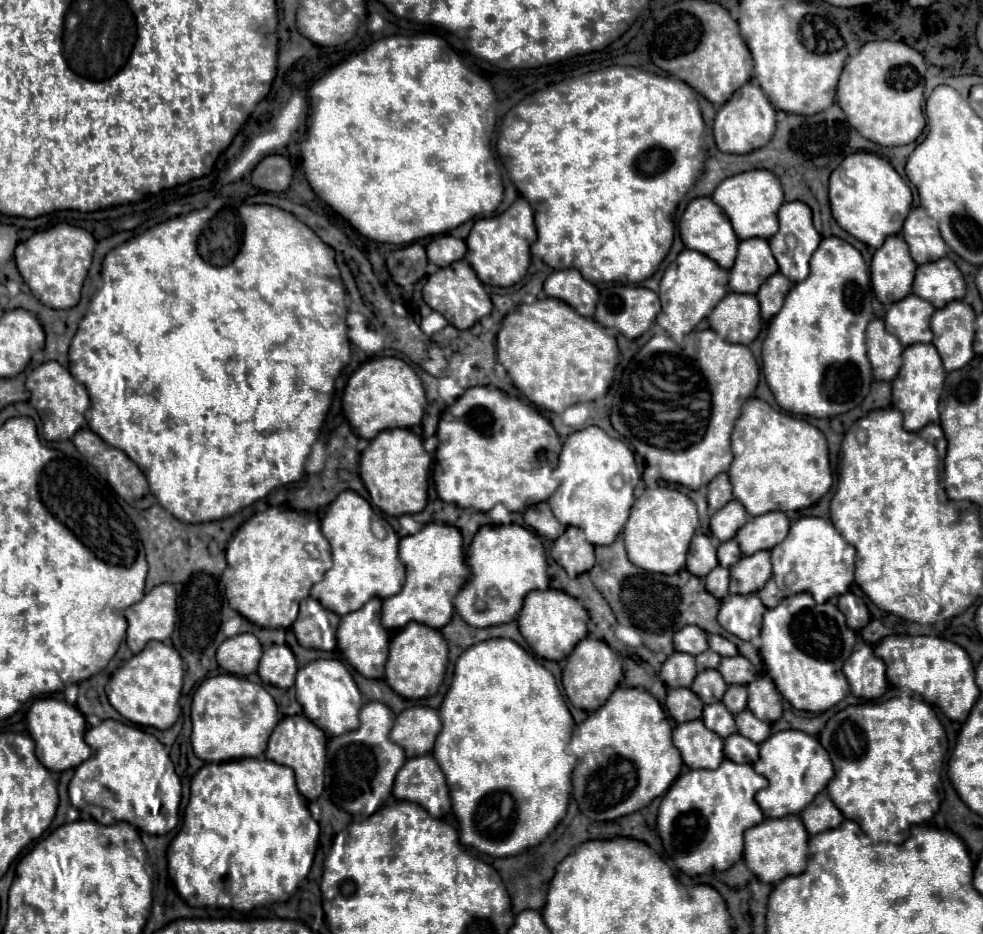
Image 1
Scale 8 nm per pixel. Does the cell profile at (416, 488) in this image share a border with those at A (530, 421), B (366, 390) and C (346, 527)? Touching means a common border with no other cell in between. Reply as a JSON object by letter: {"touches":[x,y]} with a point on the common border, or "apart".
{"A":{"touches":[431,468]},"B":{"touches":[387,429]},"C":{"touches":[376,509]}}

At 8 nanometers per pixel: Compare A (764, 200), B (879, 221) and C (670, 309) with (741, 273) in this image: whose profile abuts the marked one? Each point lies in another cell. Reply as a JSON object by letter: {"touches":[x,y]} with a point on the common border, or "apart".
{"A":{"touches":[755,237]},"B":"apart","C":{"touches":[728,280]}}

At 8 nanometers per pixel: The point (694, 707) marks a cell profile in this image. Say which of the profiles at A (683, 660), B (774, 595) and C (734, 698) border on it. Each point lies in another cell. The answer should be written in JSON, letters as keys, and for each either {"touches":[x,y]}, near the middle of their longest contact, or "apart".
{"A":{"touches":[678,687]},"B":"apart","C":"apart"}

